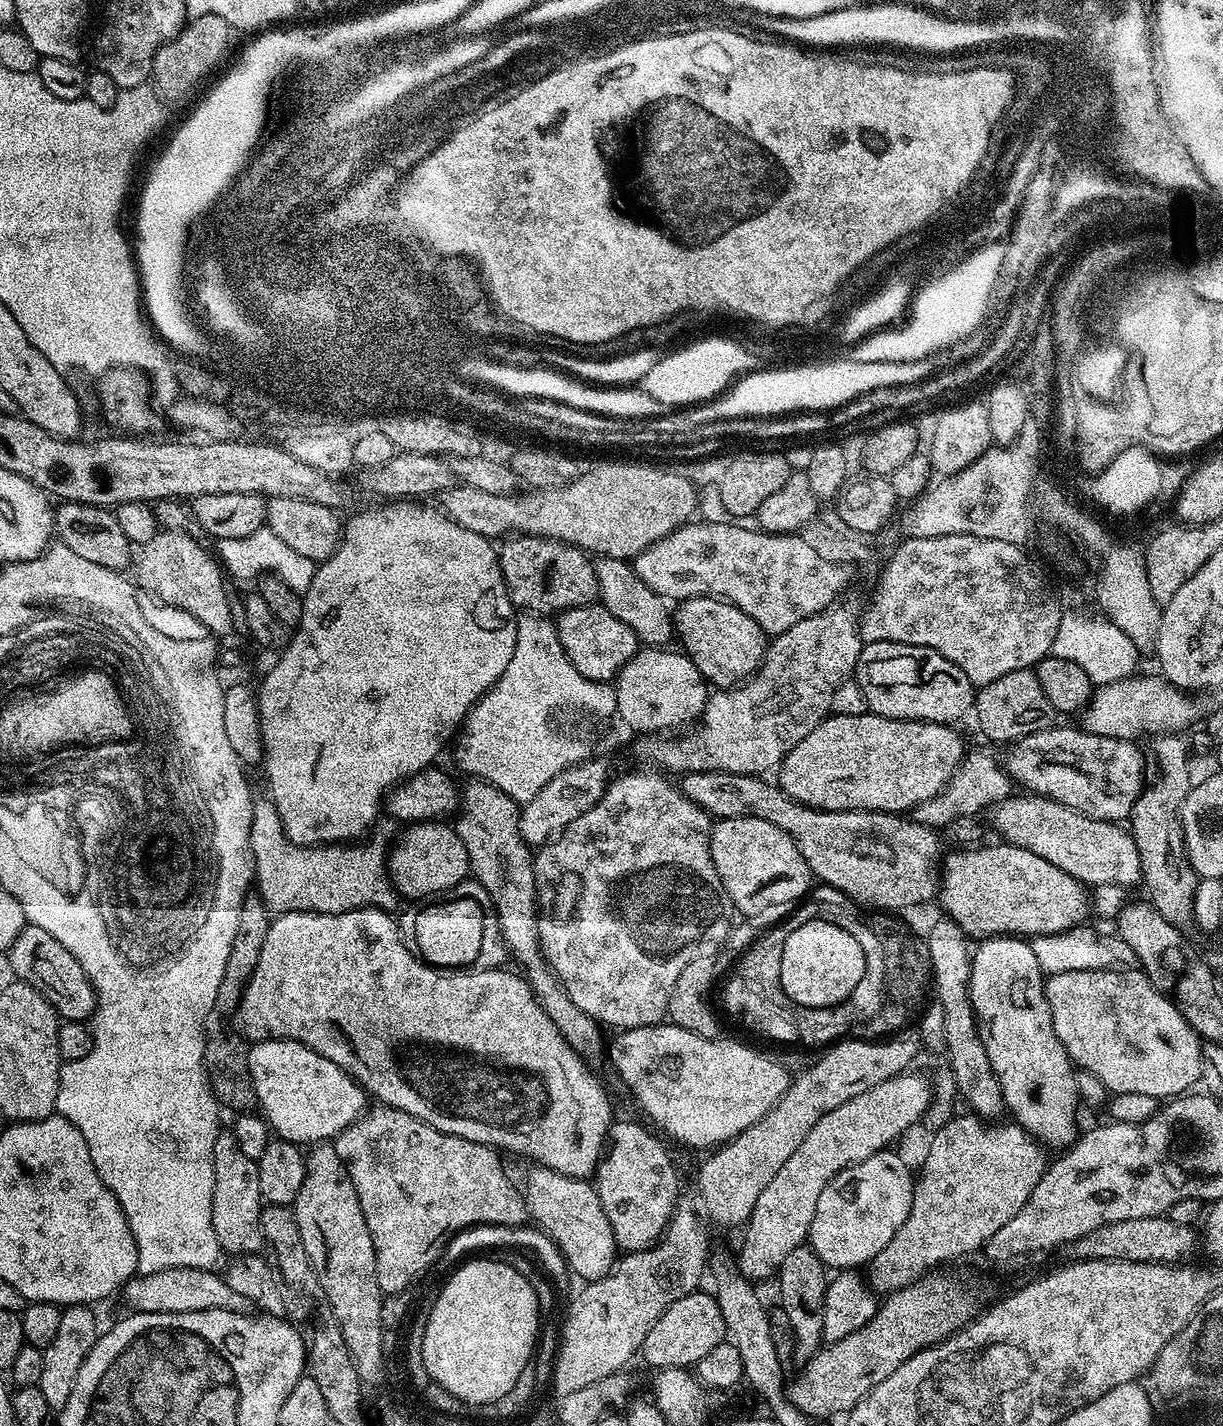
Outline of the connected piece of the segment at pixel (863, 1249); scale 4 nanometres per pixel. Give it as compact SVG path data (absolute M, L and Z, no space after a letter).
M896 1150L875 1152L870 1158L844 1168L818 1194L814 1222L807 1243L825 1266L832 1270L860 1270L898 1234L910 1214L914 1172Z

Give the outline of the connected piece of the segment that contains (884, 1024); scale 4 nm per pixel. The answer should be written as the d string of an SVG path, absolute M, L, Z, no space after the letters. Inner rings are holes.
M872 914L868 916L867 924L873 928L879 945L882 946L883 961L885 963L885 1003L878 1014L870 1018L866 1025L867 1035L872 1038L884 1038L889 1034L896 1034L900 1028L916 1011L921 1011L920 1003L924 995L929 995L932 979L932 959L928 949L928 941L923 935L915 936L896 914Z

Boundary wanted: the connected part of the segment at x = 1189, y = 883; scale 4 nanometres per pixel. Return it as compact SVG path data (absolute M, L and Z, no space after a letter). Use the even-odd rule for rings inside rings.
M1165 734L1151 741L1152 756L1156 759L1156 768L1160 773L1157 774L1156 781L1153 784L1151 781L1140 793L1140 797L1132 807L1130 831L1140 851L1143 872L1142 888L1148 891L1147 899L1156 907L1158 914L1162 914L1162 918L1166 918L1171 924L1184 926L1184 923L1192 920L1192 900L1196 897L1198 877L1188 860L1184 831L1180 821L1180 807L1194 783L1192 772L1188 769L1188 748L1180 739L1179 735Z

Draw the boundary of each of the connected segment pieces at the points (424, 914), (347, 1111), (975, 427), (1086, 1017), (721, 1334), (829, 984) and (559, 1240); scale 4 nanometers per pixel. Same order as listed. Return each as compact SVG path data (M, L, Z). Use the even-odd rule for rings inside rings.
M470 883L470 890L462 890L462 884L456 884L445 892L430 897L431 902L412 915L412 936L416 939L415 951L426 964L441 970L464 970L475 965L482 950L483 938L488 931L485 921L493 915L494 909L483 887Z
M293 1040L255 1041L248 1050L248 1073L269 1129L297 1146L331 1141L366 1111L366 1093L350 1074Z
M970 402L956 408L926 412L914 420L917 451L930 458L933 471L941 477L969 468L993 443L989 412L985 403Z
M1073 970L1070 973L1054 973L1047 977L1044 985L1044 993L1048 999L1050 1018L1054 1022L1054 1034L1058 1034L1058 1042L1066 1050L1068 1057L1072 1059L1077 1069L1094 1074L1108 1088L1109 1093L1115 1094L1125 1092L1126 1094L1150 1094L1157 1098L1175 1098L1185 1095L1192 1083L1199 1081L1202 1076L1202 1040L1196 1035L1196 1031L1186 1022L1186 1018L1176 1008L1175 1000L1169 998L1165 993L1159 992L1144 975L1143 971L1133 972L1083 972Z
M697 1290L686 1294L686 1298L678 1298L678 1302L670 1305L656 1319L654 1326L646 1334L638 1356L652 1367L691 1369L700 1359L706 1357L714 1346L725 1343L726 1333L722 1310L718 1306L715 1295L711 1291Z
M806 922L790 934L782 946L781 989L802 1006L836 1007L850 995L865 971L866 956L857 939L830 922Z
M532 1166L522 1183L524 1206L529 1217L544 1230L561 1250L568 1271L573 1277L581 1276L584 1282L601 1280L612 1271L618 1259L618 1249L614 1230L610 1230L610 1220L595 1187L587 1179L579 1176L558 1174L549 1168Z

